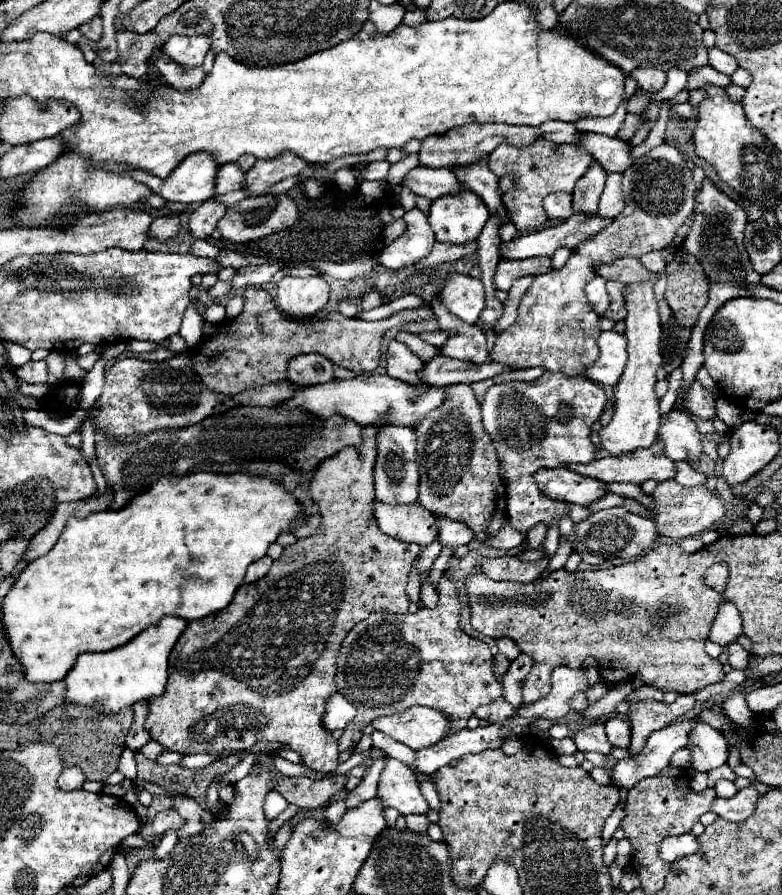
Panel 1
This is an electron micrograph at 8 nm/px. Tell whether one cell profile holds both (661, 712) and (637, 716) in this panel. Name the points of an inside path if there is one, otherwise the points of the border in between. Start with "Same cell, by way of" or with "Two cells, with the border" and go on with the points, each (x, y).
Same cell, by way of (648, 706)

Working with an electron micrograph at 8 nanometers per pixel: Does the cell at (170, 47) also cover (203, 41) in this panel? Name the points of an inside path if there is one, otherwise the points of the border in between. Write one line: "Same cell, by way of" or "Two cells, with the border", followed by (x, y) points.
Same cell, by way of (178, 57)

